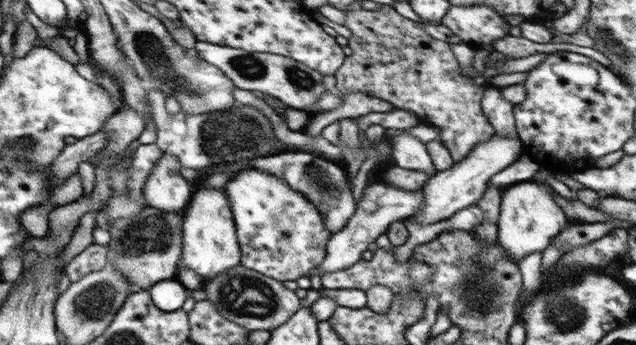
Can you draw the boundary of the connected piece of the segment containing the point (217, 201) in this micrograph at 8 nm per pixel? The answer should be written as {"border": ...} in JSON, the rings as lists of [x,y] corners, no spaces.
{"border":[[[196,186],[184,209],[183,250],[178,269],[190,268],[206,280],[241,264],[241,252],[228,198],[223,189]]]}

